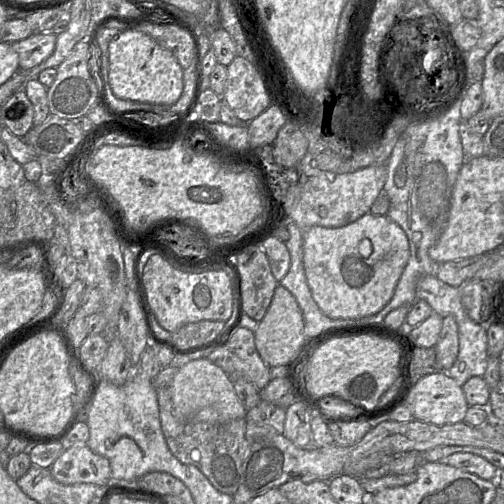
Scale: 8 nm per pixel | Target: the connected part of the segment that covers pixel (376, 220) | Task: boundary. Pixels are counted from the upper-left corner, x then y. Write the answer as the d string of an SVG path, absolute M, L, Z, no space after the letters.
M368 212L356 221L342 227L313 226L303 230L303 262L306 279L312 293L312 297L320 310L333 319L355 319L374 315L379 312L392 298L396 285L406 267L410 257L410 247L404 230L387 215L376 216Z

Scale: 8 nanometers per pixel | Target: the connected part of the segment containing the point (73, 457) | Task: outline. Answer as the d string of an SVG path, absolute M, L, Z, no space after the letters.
M87 444L66 445L63 452L52 464L50 471L53 478L64 485L93 483L102 487L111 481L109 460L106 457L92 451Z

